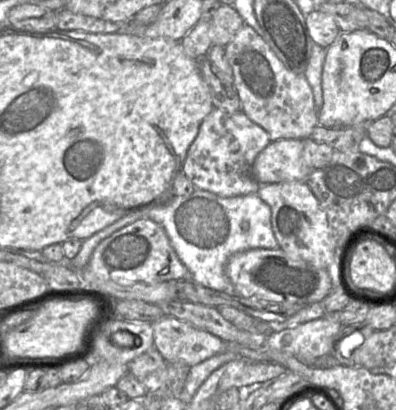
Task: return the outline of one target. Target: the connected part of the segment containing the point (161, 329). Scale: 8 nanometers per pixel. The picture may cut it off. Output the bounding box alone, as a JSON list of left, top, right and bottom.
[151,316,229,367]

